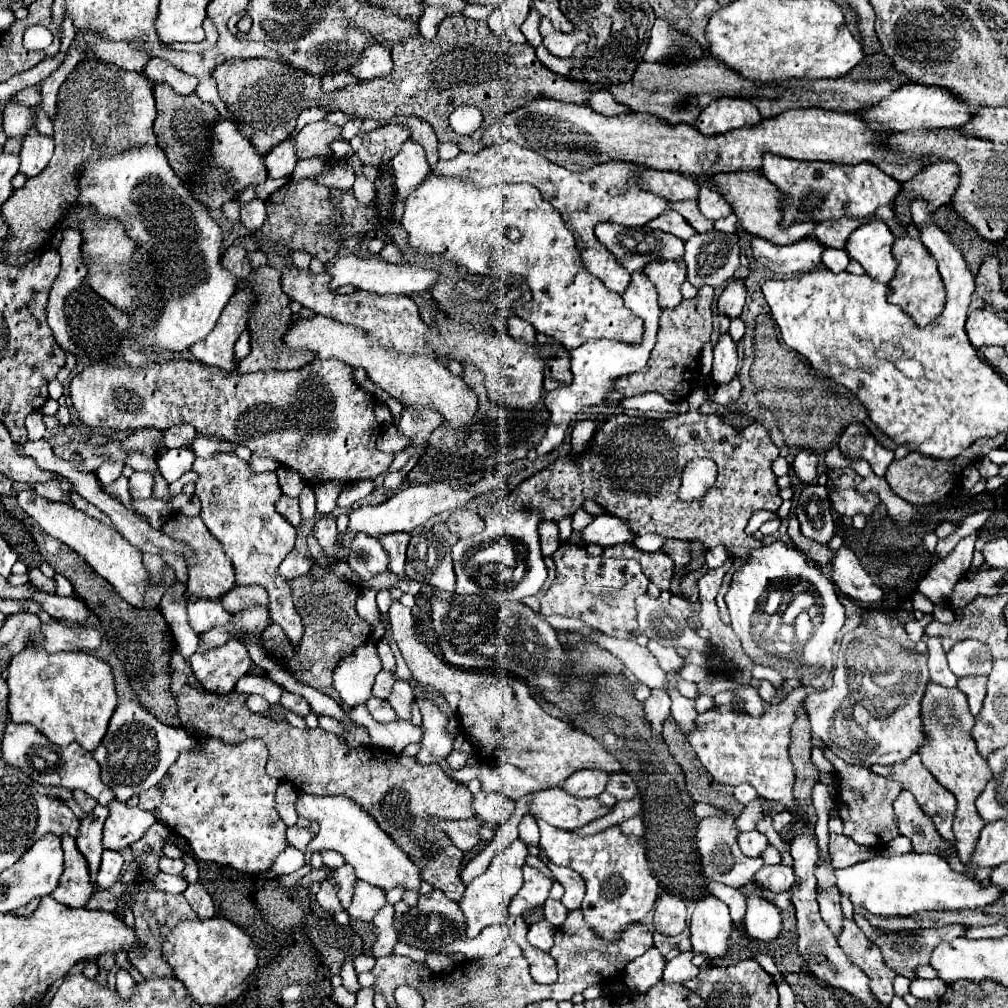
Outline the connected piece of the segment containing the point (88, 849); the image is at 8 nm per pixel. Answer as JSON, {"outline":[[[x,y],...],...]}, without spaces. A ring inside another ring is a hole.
{"outline":[[[95,806],[91,814],[87,814],[81,820],[79,826],[79,836],[77,836],[77,848],[83,852],[83,856],[89,862],[91,868],[91,880],[95,884],[95,876],[99,870],[101,854],[103,854],[103,820],[107,818],[107,808],[105,806]]]}

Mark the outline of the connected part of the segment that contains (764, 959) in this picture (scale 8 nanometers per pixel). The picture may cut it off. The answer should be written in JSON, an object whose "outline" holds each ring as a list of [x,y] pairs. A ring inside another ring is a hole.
{"outline":[[[757,954],[757,956],[755,956],[755,960],[757,960],[757,962],[759,962],[759,964],[761,964],[761,966],[763,966],[771,976],[773,976],[773,980],[775,980],[775,982],[779,982],[779,980],[783,978],[783,976],[781,976],[781,972],[777,970],[777,966],[775,966],[775,962],[773,962],[773,958],[771,958],[771,956],[767,956],[767,954]]]}

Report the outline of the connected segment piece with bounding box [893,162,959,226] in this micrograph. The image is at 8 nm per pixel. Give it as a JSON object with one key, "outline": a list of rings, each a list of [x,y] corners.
{"outline":[[[931,162],[917,176],[913,176],[911,182],[901,182],[901,192],[893,202],[893,212],[903,226],[909,226],[913,224],[909,204],[911,200],[915,200],[915,196],[923,196],[923,200],[929,200],[927,204],[931,212],[935,212],[939,206],[951,200],[957,184],[959,170],[953,162]]]}

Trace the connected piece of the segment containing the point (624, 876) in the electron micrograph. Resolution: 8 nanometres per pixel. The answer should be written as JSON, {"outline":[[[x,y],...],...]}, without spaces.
{"outline":[[[537,820],[541,830],[541,846],[549,860],[557,866],[567,866],[581,874],[587,884],[587,894],[581,910],[591,928],[605,940],[615,940],[627,924],[639,922],[659,896],[659,882],[651,874],[645,848],[639,838],[623,834],[621,826],[607,828],[593,836],[579,836],[575,832],[565,832],[553,828],[551,824]]]}

